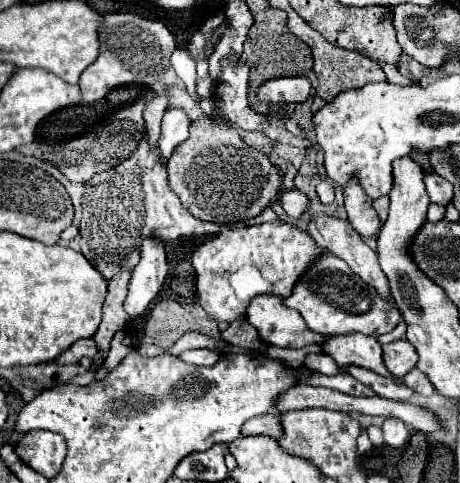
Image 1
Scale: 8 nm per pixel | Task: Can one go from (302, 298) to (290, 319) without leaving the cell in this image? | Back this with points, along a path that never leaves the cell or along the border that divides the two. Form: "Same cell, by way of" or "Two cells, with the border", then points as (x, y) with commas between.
Two cells, with the border (284, 298), (285, 305), (287, 307), (292, 307), (293, 309), (296, 309), (303, 316), (305, 323), (313, 331), (328, 336)

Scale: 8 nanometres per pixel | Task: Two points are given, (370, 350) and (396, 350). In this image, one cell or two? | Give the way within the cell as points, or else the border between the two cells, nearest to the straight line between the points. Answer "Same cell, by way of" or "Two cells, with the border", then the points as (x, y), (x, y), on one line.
Two cells, with the border (382, 346), (382, 356), (385, 365), (388, 367), (388, 370), (390, 371), (390, 374), (393, 374), (395, 375), (395, 377), (398, 378), (403, 378)

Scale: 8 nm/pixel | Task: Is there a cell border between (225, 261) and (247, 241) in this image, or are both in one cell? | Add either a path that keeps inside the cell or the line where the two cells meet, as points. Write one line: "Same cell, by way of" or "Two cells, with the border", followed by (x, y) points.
Same cell, by way of (236, 249)

